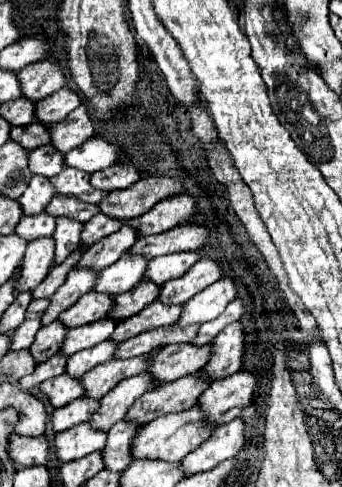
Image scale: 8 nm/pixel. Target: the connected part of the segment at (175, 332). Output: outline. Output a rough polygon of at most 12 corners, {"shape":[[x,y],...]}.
{"shape":[[198,325],[160,327],[118,345],[114,357],[144,357],[170,343],[190,343]]}

